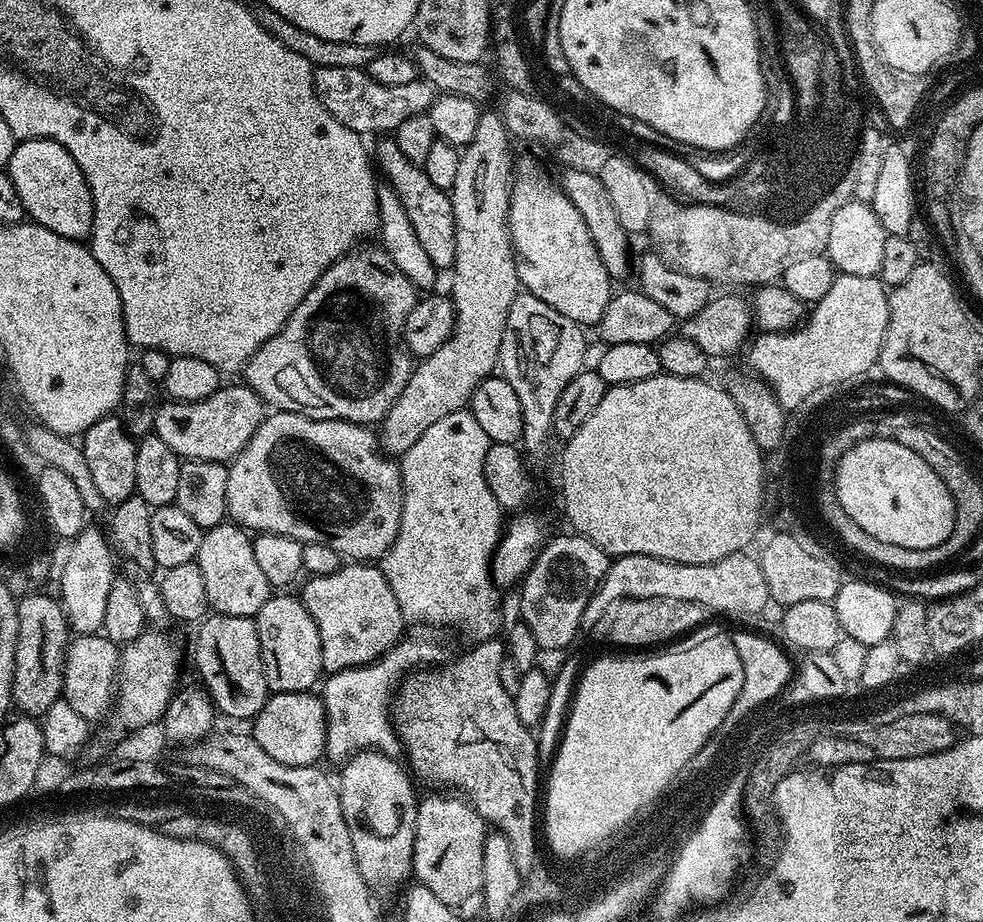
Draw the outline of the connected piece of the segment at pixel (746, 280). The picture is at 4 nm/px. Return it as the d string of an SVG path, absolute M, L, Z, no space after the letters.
M846 182L834 186L831 196L804 220L804 224L796 224L796 228L776 228L776 224L764 224L764 214L749 215L747 212L732 211L729 207L702 206L701 204L683 204L674 199L669 192L660 190L653 195L650 206L647 239L652 239L651 247L674 270L682 274L690 274L694 278L702 278L713 285L719 284L770 284L779 281L784 275L786 266L792 260L818 256L827 253L830 226L837 210L849 200L854 193Z

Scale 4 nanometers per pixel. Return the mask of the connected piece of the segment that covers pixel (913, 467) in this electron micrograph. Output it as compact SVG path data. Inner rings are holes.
M874 437L873 440L859 441L853 448L848 448L836 464L835 489L838 502L842 506L842 510L846 510L850 517L854 518L854 522L858 522L858 526L862 526L862 530L866 530L866 534L874 534L874 538L878 538L878 542L890 542L894 546L902 546L917 552L918 550L930 550L931 548L940 548L947 545L952 538L952 531L956 529L956 499L953 498L951 490L946 486L946 482L935 473L935 470L924 461L917 452L910 450L910 446L902 446L901 443L882 438Z

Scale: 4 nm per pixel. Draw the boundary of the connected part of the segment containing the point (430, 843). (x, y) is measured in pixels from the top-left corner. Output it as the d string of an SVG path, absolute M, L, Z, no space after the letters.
M456 794L428 796L419 801L412 871L443 904L461 906L484 886L482 846L486 835L483 818L467 800Z

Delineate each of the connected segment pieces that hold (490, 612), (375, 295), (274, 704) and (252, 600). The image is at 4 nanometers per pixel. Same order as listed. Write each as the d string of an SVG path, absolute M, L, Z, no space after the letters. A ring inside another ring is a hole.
M461 410L454 414L446 414L446 418L434 422L434 426L430 426L430 430L426 430L422 434L422 438L418 438L418 442L414 442L414 446L410 446L410 450L404 452L402 459L399 461L402 490L404 491L402 522L398 526L398 538L394 538L389 550L392 554L390 590L394 590L394 598L398 598L398 606L402 610L405 621L412 623L413 620L416 626L445 624L448 628L460 628L461 634L469 636L469 641L472 642L491 640L499 633L496 631L500 628L500 596L502 596L502 592L492 581L492 555L500 544L501 535L506 527L506 516L500 504L494 498L494 494L490 494L490 486L486 486L484 467L486 466L486 450L489 443L486 430L482 430L482 426L478 426L478 422L472 417L471 411Z
M357 246L336 260L298 302L282 330L257 350L242 369L243 383L260 395L269 409L293 412L312 420L345 420L351 424L379 425L394 406L414 367L414 357L402 346L406 318L414 310L418 290L379 246Z
M315 691L274 692L250 724L250 734L282 766L316 766L325 755L326 710L323 699Z
M225 522L207 529L202 542L198 546L195 562L202 570L202 579L206 581L206 598L209 609L221 616L251 616L253 618L262 610L262 606L273 595L274 589L266 582L266 574L258 566L254 558L253 537L235 522Z

